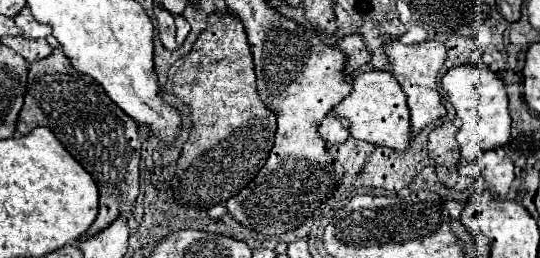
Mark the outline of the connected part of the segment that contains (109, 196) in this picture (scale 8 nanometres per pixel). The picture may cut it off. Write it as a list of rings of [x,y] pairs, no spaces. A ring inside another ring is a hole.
[[[61,50],[33,62],[29,68],[29,84],[17,130],[19,134],[29,134],[37,126],[47,126],[99,186],[99,214],[85,236],[107,228],[119,214],[133,212],[139,190],[139,128],[93,78],[79,74]]]

